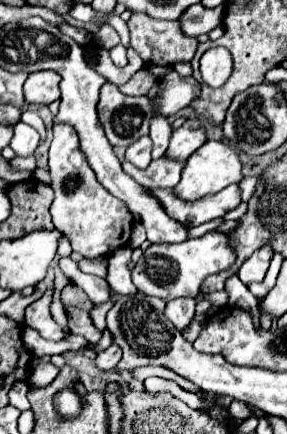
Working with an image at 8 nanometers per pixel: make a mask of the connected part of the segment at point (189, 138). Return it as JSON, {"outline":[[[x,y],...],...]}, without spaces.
{"outline":[[[185,120],[183,126],[173,130],[165,156],[169,156],[171,160],[177,160],[177,162],[185,162],[199,146],[205,144],[205,140],[207,140],[205,130],[199,126],[199,122]]]}

